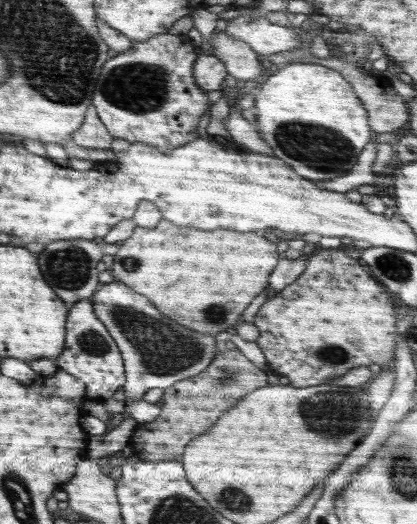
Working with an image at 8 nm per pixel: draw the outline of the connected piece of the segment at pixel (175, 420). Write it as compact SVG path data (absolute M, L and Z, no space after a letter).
M221 347L205 371L164 389L159 415L153 421L138 424L138 430L130 437L134 453L139 459L153 463L165 459L181 461L185 446L191 439L209 431L209 427L229 407L235 407L241 397L268 384L268 372L255 366L238 349Z

